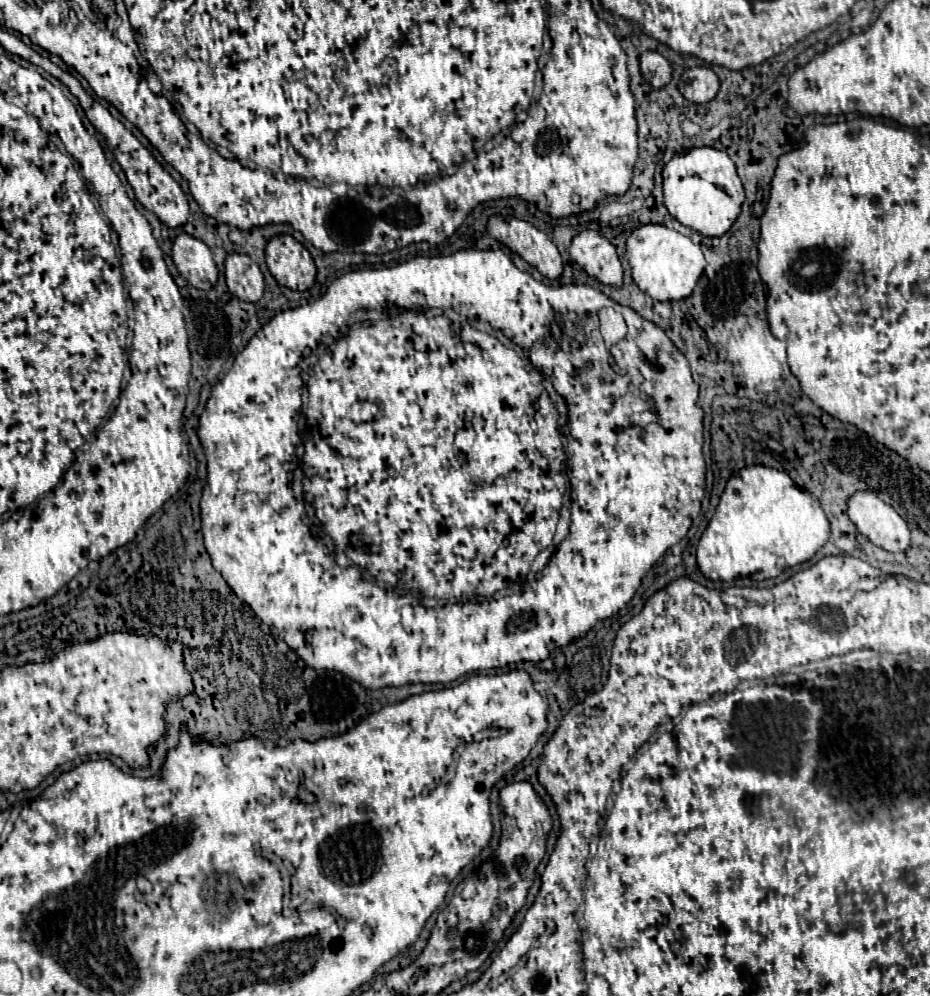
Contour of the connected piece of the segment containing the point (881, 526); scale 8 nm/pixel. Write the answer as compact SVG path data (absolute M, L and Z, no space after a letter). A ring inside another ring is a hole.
M858 491L848 501L848 515L862 535L874 545L900 553L910 547L910 529L906 521L872 491Z

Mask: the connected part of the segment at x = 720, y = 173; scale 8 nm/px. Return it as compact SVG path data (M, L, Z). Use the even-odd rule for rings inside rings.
M698 147L690 149L688 153L674 155L666 163L662 177L664 205L670 215L704 237L724 235L740 215L740 207L746 199L734 161L724 151L714 147Z

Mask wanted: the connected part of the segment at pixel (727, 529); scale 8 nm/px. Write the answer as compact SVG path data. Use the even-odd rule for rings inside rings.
M764 465L744 467L736 475L732 475L726 483L726 489L720 497L720 503L702 533L696 545L696 557L700 571L712 581L732 581L736 577L760 575L760 579L770 579L780 575L780 567L776 565L776 553L782 553L782 559L792 561L790 565L804 563L816 555L816 551L828 541L830 523L818 503L808 491L800 489L784 471L776 471Z

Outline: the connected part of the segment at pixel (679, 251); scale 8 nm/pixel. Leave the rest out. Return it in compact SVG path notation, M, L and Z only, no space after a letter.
M642 225L634 229L628 237L628 261L634 283L658 301L680 301L690 297L706 267L702 249L694 245L690 237L664 225Z

